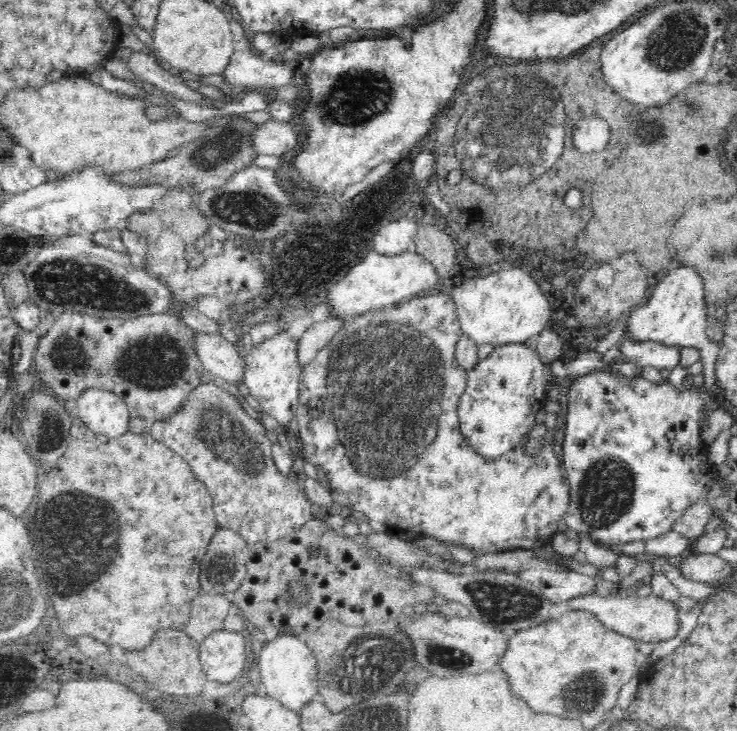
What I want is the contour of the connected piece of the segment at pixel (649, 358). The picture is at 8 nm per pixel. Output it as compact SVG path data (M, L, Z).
M629 335L620 343L620 352L624 354L626 362L633 362L638 366L654 366L656 369L672 369L678 365L679 347L666 346L653 340L638 342Z

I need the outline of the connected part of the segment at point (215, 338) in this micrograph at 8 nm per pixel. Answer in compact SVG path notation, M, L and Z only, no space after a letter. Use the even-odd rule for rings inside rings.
M196 333L195 349L202 368L228 384L245 384L245 361L234 344L219 334Z

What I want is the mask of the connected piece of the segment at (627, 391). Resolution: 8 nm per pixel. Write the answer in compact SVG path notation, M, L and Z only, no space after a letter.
M596 371L591 372L590 374L585 374L584 376L579 376L572 380L571 385L569 386L569 391L567 393L567 413L565 415L565 431L561 436L561 443L559 445L560 451L560 459L563 465L563 470L565 471L565 476L568 480L568 485L570 485L570 504L568 505L568 512L563 518L564 524L568 527L568 529L572 530L574 533L578 533L580 536L587 536L590 539L593 539L595 542L608 542L608 543L620 543L623 545L625 542L632 542L632 540L644 540L650 541L651 538L660 537L667 532L673 530L673 526L678 520L678 518L682 517L682 514L690 508L696 501L699 500L700 497L705 497L709 492L710 488L714 484L715 476L717 475L717 468L708 460L708 445L702 441L700 438L700 430L702 430L703 423L705 421L704 416L704 404L706 404L706 400L708 400L708 392L704 386L701 386L700 389L696 387L685 387L676 389L674 386L670 386L667 382L664 383L652 383L643 377L626 377L623 374L618 374L614 371Z

